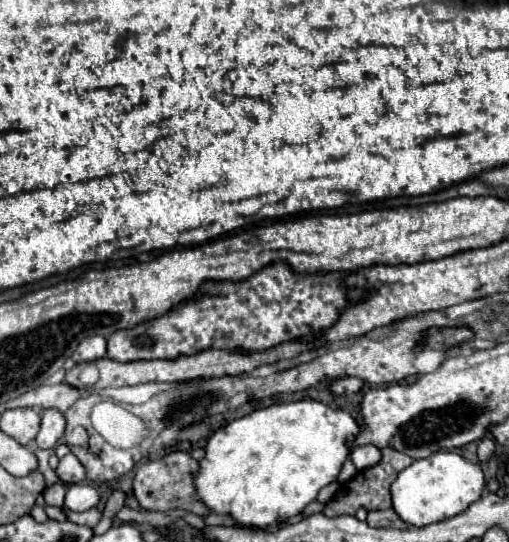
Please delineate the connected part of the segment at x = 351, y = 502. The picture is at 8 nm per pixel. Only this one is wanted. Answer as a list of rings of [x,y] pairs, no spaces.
[[[390,447],[382,449],[382,459],[378,465],[364,469],[362,473],[356,473],[348,483],[342,483],[338,493],[324,505],[322,513],[326,517],[338,517],[338,515],[354,515],[360,507],[364,507],[366,511],[372,509],[390,509],[392,507],[392,499],[390,499],[390,483],[398,477],[398,473],[402,469],[406,469],[412,463],[412,459],[408,455],[402,455],[400,451],[394,451]]]

